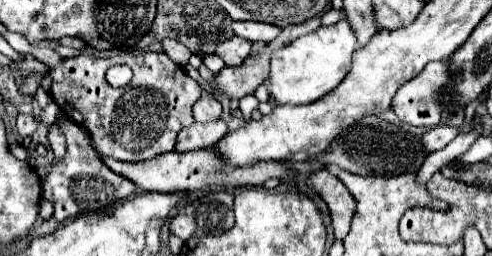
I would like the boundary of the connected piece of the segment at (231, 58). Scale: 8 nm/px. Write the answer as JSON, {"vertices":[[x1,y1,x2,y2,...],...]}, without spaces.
{"vertices":[[233,35,229,41,221,41,217,45,217,51,215,51,223,61,225,65,241,65,249,53,251,53,251,43,247,43,245,39]]}

